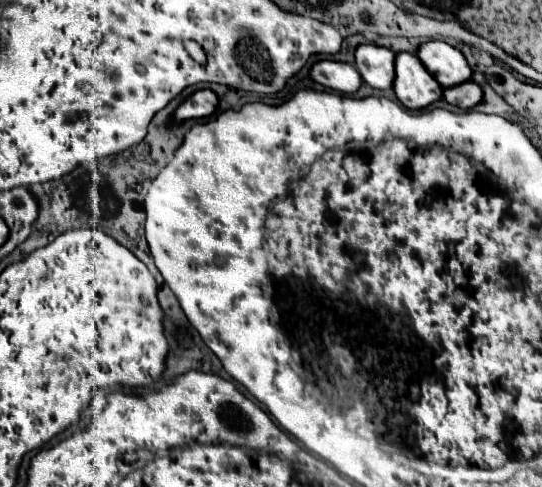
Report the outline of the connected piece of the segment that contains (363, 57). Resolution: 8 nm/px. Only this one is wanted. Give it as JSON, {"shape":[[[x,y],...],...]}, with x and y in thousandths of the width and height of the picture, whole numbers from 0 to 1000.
{"shape":[[[662,92],[655,105],[659,146],[692,183],[721,183],[729,166],[729,109],[696,92]]]}

